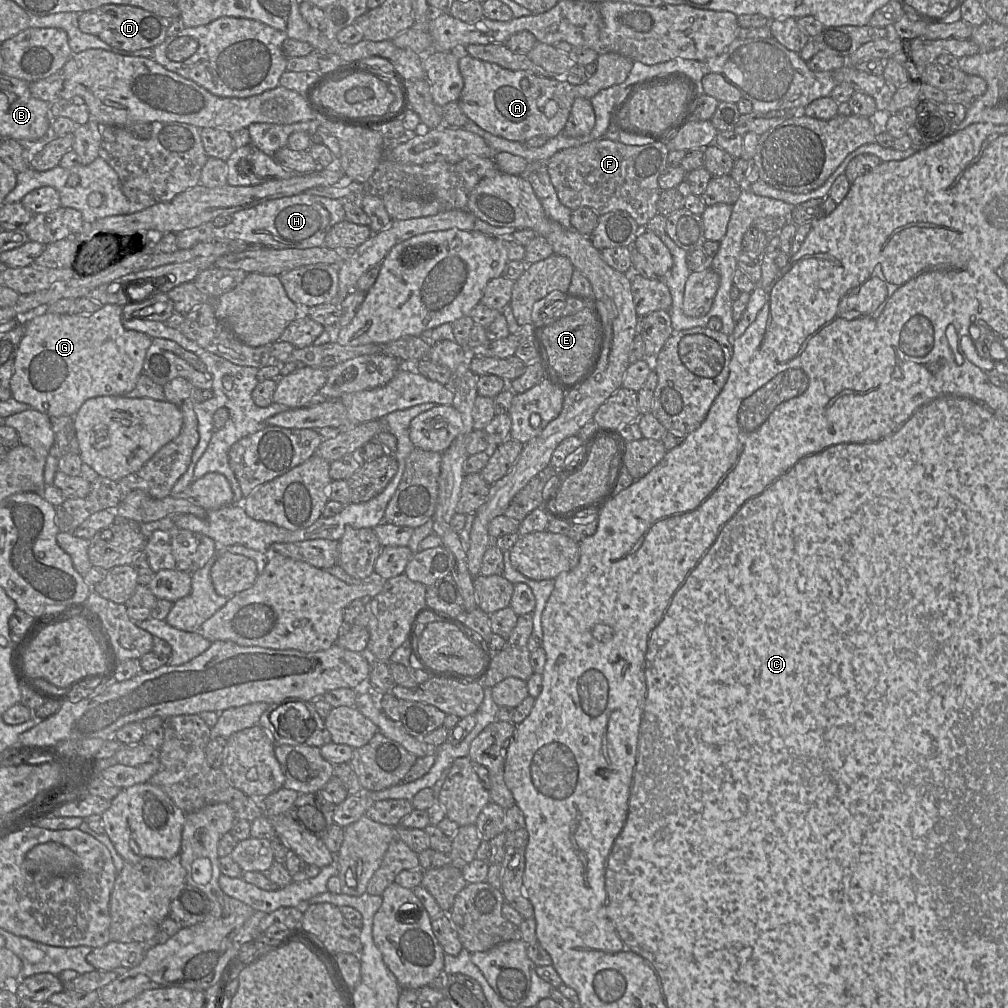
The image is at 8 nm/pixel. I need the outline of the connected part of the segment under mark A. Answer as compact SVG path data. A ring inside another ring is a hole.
M615 52L600 53L596 62L594 75L581 85L572 85L564 77L540 77L530 71L509 70L465 54L459 59L464 86L457 102L472 122L494 136L522 143L538 135L553 138L563 132L576 98L590 100L599 91L623 83L633 67L630 58ZM524 78L529 80L528 88L521 86ZM548 101L557 103L553 117L547 117L544 112Z

